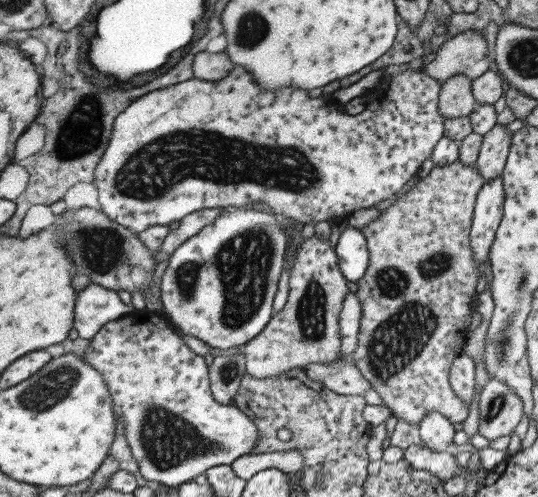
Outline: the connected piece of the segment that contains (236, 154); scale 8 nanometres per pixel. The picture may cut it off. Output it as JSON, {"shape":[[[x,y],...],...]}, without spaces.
{"shape":[[[235,65],[235,68],[219,81],[206,82],[191,78],[137,98],[115,118],[104,153],[93,169],[92,180],[97,189],[100,211],[115,224],[135,233],[155,224],[172,227],[183,216],[201,209],[245,207],[255,203],[266,204],[271,209],[271,213],[281,219],[297,220],[303,224],[311,220],[315,223],[323,222],[323,220],[331,223],[336,216],[347,217],[352,210],[372,208],[381,200],[395,195],[411,177],[416,175],[423,160],[430,156],[435,143],[443,134],[445,119],[437,113],[438,92],[441,85],[433,78],[429,78],[427,74],[423,74],[422,70],[416,72],[407,70],[397,76],[383,76],[377,88],[370,90],[366,95],[363,112],[355,116],[331,112],[327,110],[327,106],[324,106],[321,97],[310,98],[307,90],[291,90],[291,88],[293,87],[283,87],[274,92],[259,89],[255,81],[251,79],[251,75],[243,67]]]}

